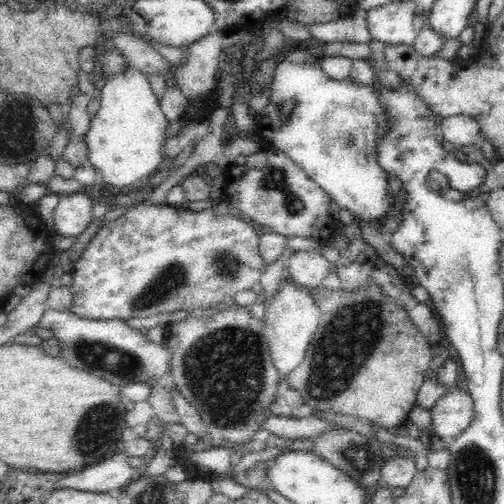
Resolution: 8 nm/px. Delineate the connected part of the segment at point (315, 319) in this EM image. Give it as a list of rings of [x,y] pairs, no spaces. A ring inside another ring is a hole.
[[[286,280],[267,305],[267,314],[263,318],[265,335],[272,363],[282,376],[292,373],[302,364],[308,345],[317,331],[321,312],[310,294],[310,290],[302,289]]]

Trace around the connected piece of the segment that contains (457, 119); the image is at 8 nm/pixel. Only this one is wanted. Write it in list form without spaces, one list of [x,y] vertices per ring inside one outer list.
[[[464,115],[447,116],[438,122],[439,140],[451,149],[474,145],[478,142],[478,122]]]

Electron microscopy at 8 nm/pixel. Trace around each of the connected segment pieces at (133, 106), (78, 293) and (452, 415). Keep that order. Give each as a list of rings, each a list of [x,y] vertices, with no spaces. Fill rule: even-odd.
[[[128,66],[123,73],[100,84],[98,93],[100,107],[84,134],[87,160],[96,169],[101,183],[114,187],[116,192],[123,192],[152,177],[167,160],[163,144],[169,124],[146,75],[139,70]]]
[[[168,203],[134,204],[134,206],[131,206],[119,218],[116,218],[101,228],[94,235],[90,244],[83,250],[81,257],[74,262],[73,271],[68,275],[73,294],[73,301],[69,310],[80,318],[89,318],[90,320],[125,321],[128,318],[164,315],[170,312],[176,312],[177,310],[189,313],[194,308],[208,309],[217,303],[230,301],[234,299],[236,293],[250,290],[255,284],[260,283],[263,270],[266,270],[268,266],[259,251],[260,232],[261,230],[257,226],[253,223],[246,223],[238,217],[237,213],[218,214],[213,207],[202,211],[192,211],[186,207],[182,207],[182,205],[170,205]]]
[[[463,386],[451,390],[430,408],[430,433],[446,441],[458,437],[472,423],[473,411],[472,398]]]

